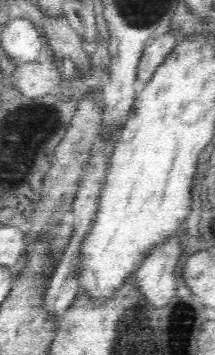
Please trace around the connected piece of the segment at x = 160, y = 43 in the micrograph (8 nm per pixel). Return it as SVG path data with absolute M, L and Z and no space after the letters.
M163 32L154 36L143 50L143 56L138 60L138 69L136 73L136 81L145 87L157 68L165 61L165 58L171 55L171 51L175 49L175 36Z

